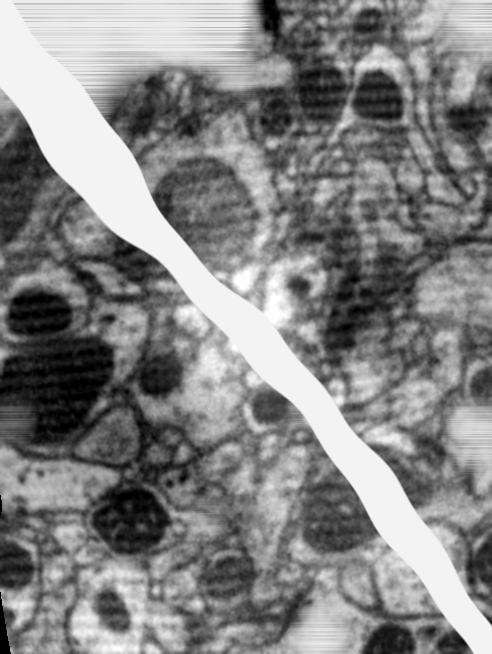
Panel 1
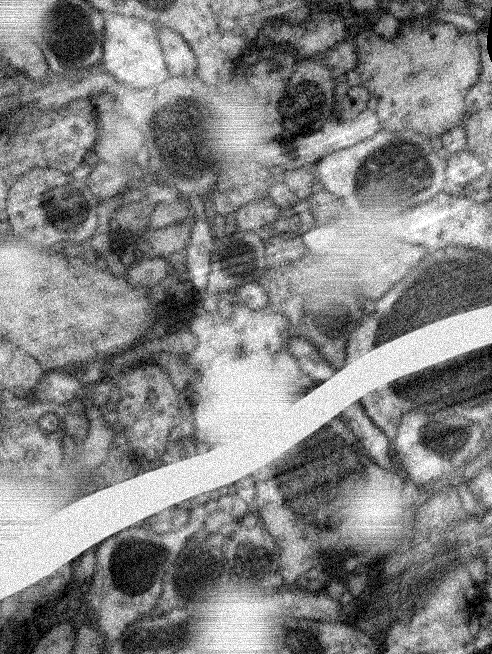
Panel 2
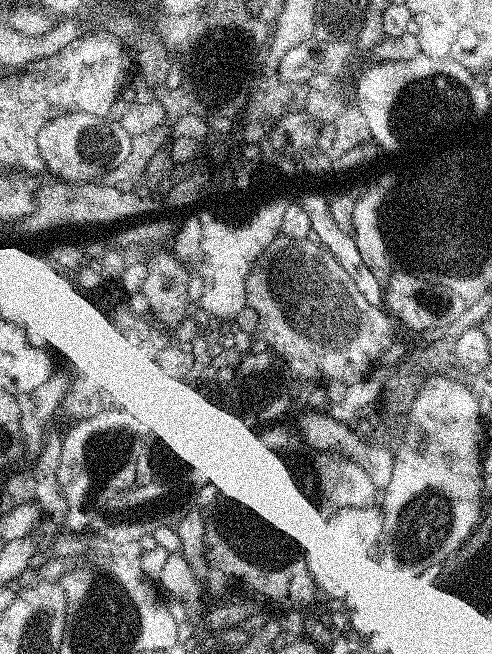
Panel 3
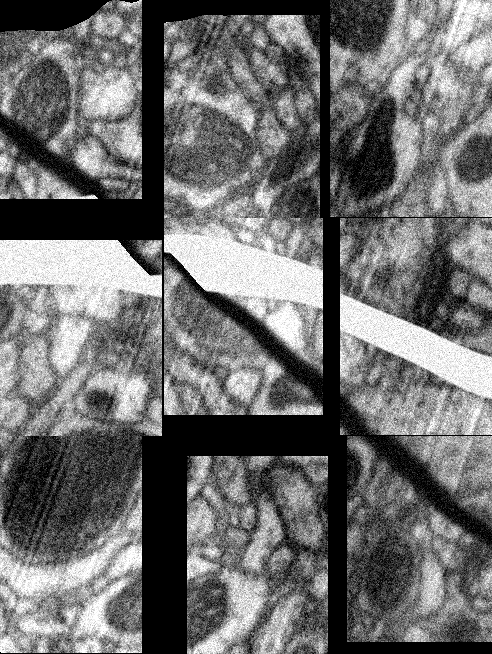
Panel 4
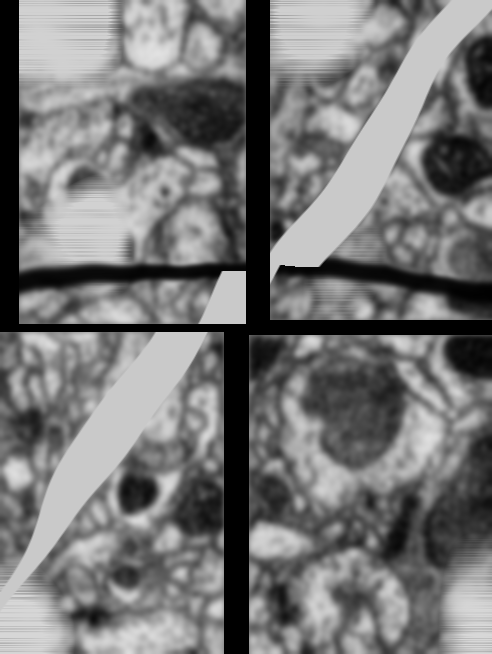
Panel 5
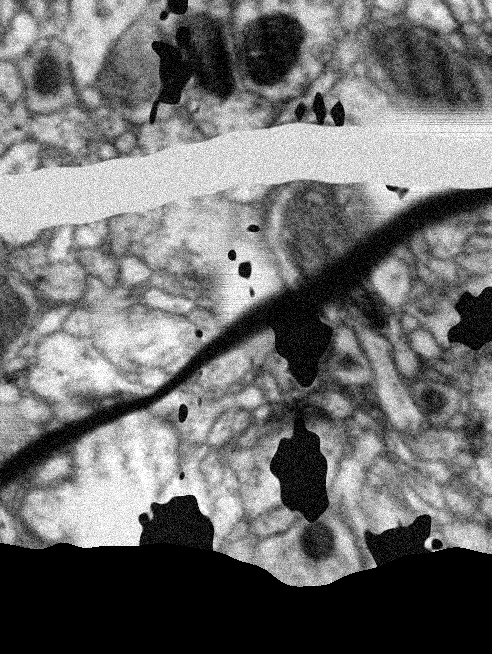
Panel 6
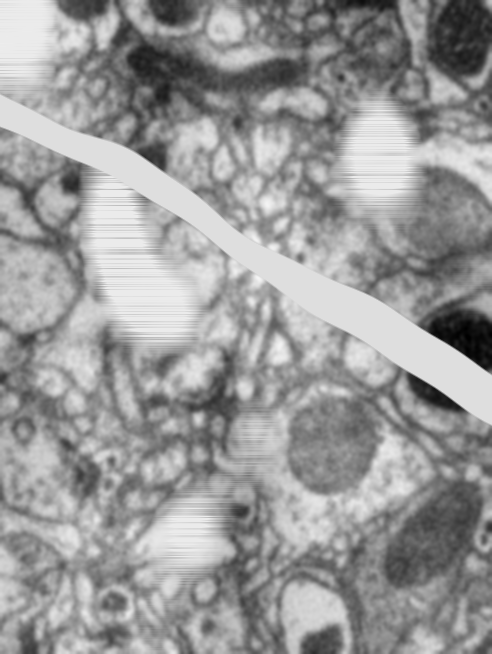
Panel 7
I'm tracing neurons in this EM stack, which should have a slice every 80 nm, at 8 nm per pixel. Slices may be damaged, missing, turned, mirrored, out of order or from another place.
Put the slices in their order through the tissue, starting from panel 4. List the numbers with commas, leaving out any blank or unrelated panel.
4, 3, 2, 1, 5, 6, 7

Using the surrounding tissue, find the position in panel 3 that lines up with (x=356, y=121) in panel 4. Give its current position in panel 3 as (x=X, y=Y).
(x=116, y=505)

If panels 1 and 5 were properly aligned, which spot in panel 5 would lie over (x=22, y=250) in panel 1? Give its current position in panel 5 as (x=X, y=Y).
(x=476, y=417)

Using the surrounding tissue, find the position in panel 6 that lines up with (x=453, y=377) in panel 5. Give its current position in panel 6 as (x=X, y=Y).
(x=298, y=73)

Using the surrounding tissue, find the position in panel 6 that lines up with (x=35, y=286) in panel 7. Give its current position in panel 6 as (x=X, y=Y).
(x=133, y=459)

